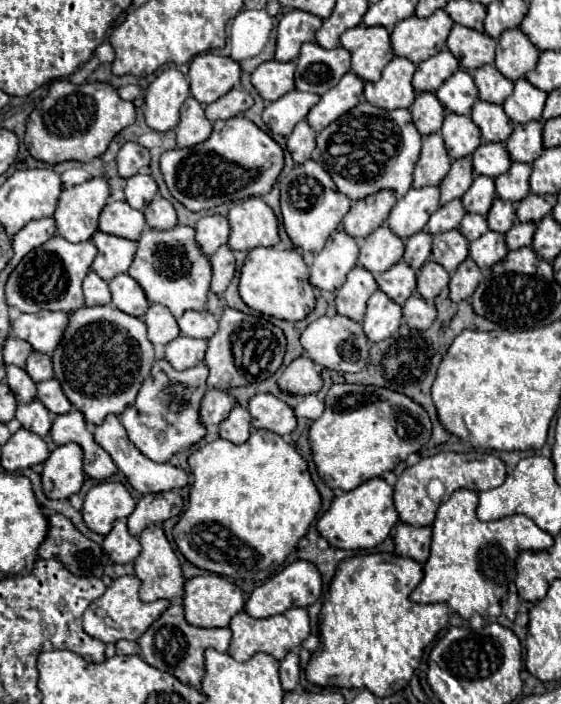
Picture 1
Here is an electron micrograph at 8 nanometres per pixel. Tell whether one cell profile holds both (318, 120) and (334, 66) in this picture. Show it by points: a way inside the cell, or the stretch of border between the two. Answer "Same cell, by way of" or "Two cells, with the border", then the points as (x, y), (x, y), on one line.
Two cells, with the border (321, 96), (326, 91), (332, 89), (332, 87), (336, 87), (340, 79), (351, 70)

